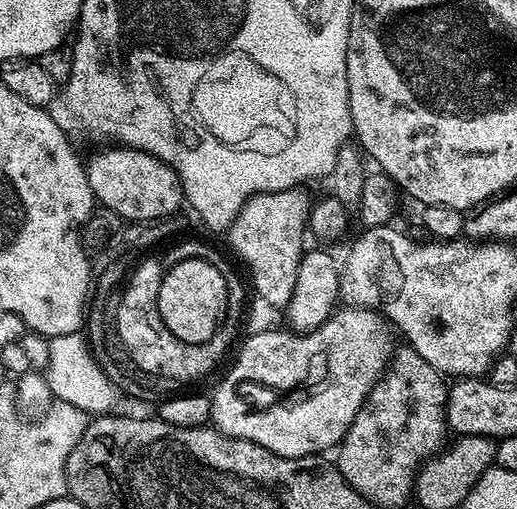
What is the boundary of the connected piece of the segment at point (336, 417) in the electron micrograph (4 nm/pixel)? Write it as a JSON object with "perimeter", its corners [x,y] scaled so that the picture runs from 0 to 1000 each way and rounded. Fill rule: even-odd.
{"perimeter":[[[667,601],[652,609],[631,635],[634,639],[634,745],[627,745],[627,752],[619,752],[611,768],[596,768],[594,776],[565,776],[565,784],[549,784],[549,792],[526,792],[534,776],[526,776],[526,768],[503,768],[503,760],[433,760],[433,768],[412,766],[406,776],[408,829],[418,845],[445,859],[460,859],[507,874],[507,882],[522,882],[522,890],[538,898],[563,902],[582,902],[594,894],[617,896],[621,890],[634,890],[627,886],[638,884],[640,878],[644,884],[656,874],[677,843],[685,819],[712,786],[712,774],[743,745],[760,711],[762,642],[733,609],[685,601]]]}

